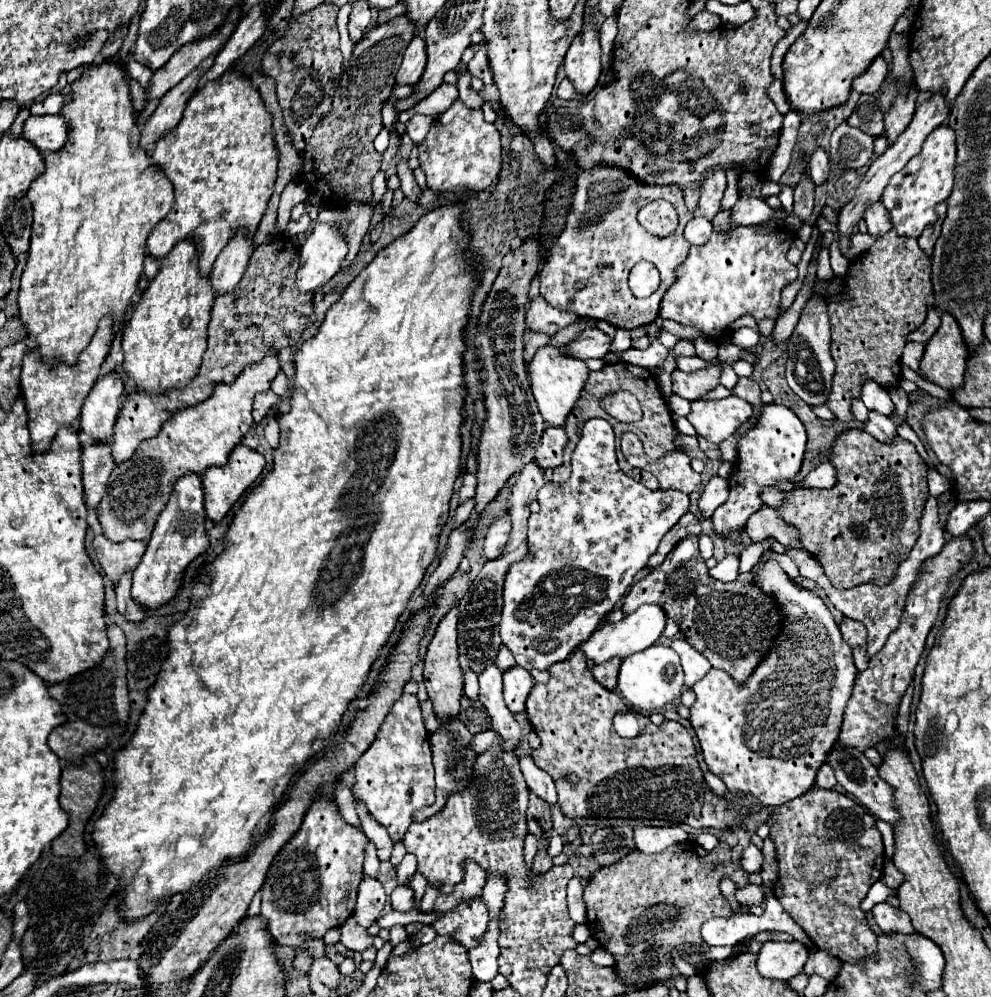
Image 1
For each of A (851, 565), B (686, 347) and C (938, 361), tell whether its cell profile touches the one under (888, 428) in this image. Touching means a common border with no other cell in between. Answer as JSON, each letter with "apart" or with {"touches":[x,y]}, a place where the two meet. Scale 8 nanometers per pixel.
{"A":{"touches":[878,438]},"B":"apart","C":"apart"}

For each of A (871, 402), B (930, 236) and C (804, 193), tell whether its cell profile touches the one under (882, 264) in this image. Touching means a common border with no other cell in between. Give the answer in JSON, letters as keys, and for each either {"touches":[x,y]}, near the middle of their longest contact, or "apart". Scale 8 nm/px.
{"A":{"touches":[875,382]},"B":{"touches":[921,249]},"C":"apart"}

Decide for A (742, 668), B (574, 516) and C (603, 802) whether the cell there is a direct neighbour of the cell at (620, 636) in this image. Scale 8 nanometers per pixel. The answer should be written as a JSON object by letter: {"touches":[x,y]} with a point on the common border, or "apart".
{"A":{"touches":[648,603]},"B":{"touches":[591,635]},"C":{"touches":[584,653]}}

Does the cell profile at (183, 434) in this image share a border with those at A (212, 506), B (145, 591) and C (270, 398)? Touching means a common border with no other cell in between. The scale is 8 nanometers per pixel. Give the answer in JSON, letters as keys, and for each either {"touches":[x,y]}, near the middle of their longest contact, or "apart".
{"A":{"touches":[226,460]},"B":{"touches":[167,500]},"C":{"touches":[252,406]}}

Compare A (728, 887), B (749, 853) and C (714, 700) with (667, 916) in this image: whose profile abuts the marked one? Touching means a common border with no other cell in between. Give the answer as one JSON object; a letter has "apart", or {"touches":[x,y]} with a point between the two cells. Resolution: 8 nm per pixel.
{"A":{"touches":[722,894]},"B":{"touches":[741,865]},"C":"apart"}

